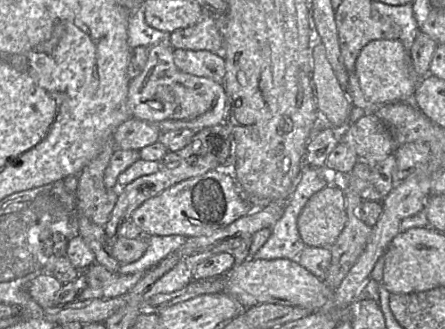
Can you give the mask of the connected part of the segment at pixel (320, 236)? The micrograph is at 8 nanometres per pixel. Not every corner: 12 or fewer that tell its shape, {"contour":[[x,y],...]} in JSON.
{"contour":[[344,184],[312,195],[298,217],[306,246],[330,247],[346,220]]}

